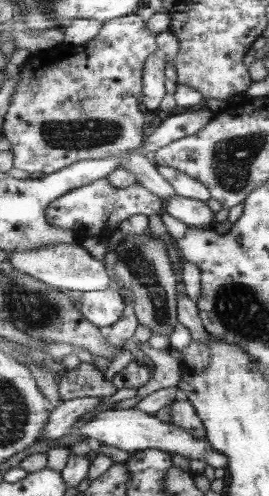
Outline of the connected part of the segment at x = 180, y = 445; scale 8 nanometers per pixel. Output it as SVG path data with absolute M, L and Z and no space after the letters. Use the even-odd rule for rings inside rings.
M108 409L106 412L102 412L95 416L87 424L84 424L81 428L76 429L77 431L72 431L75 429L70 428L68 434L72 435L83 435L86 438L94 438L98 440L102 445L108 445L116 447L117 449L124 450L128 453L135 451L142 451L148 449L156 449L160 452L168 452L172 456L180 455L181 458L200 460L212 468L225 468L228 465L228 457L224 454L220 454L218 450L214 450L210 446L208 440L196 438L192 436L192 433L188 430L180 428L178 424L174 422L162 422L158 420L156 416L151 414L146 414L142 410L116 410Z

